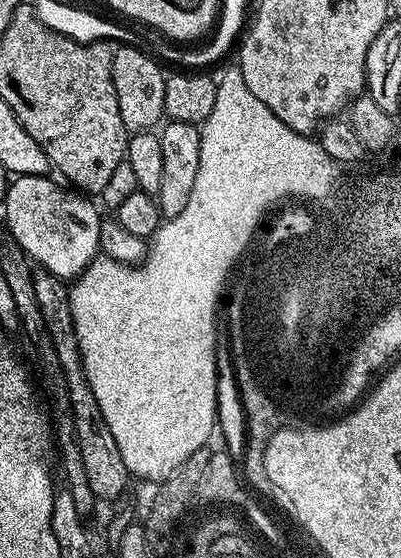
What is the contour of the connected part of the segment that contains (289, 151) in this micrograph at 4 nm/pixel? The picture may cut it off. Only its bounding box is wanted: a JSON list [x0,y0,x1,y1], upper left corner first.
[69,68,333,483]

